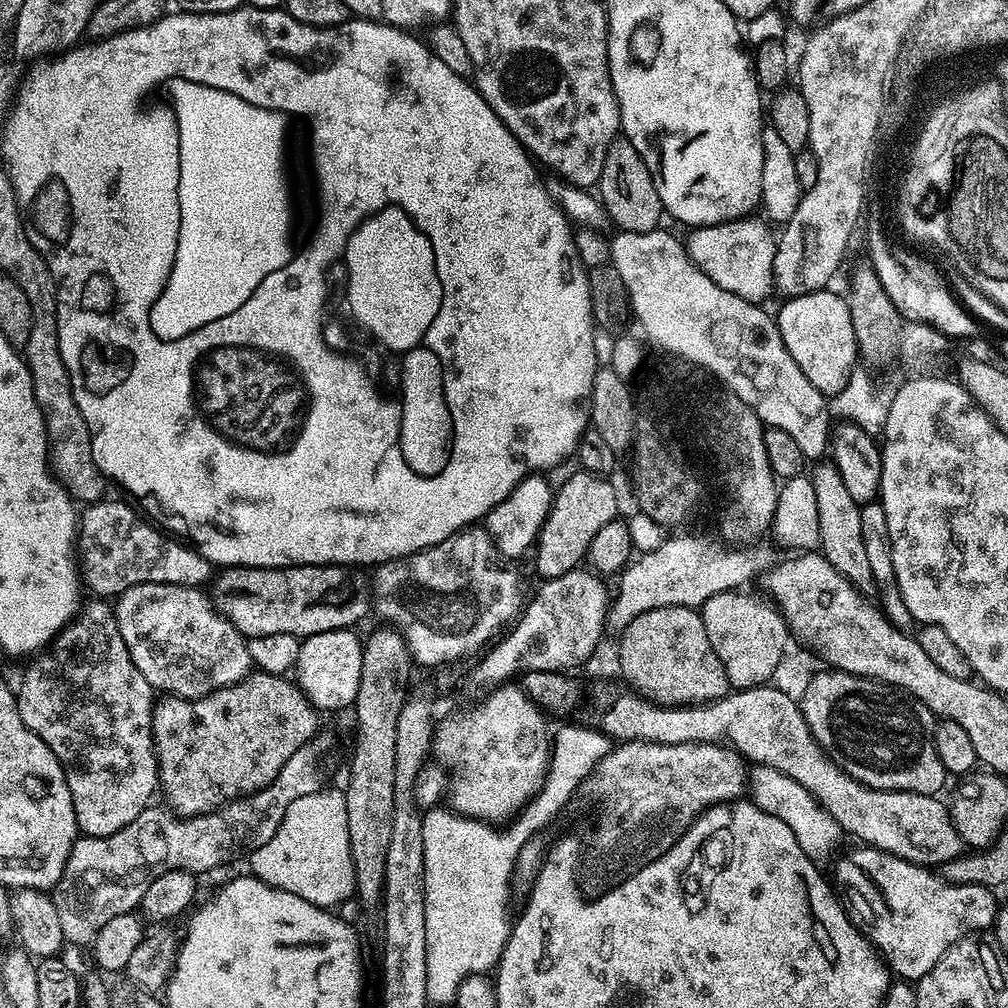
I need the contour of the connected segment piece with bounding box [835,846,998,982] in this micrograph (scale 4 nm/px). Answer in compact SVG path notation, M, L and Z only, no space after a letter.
M877 848L857 849L835 861L836 876L844 887L851 915L901 981L921 980L951 944L995 925L998 900L992 897L993 889L977 884L948 884L931 867L912 864Z

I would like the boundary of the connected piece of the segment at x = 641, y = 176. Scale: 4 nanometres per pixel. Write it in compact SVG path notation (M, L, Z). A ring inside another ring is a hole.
M617 135L606 150L606 162L602 162L602 174L598 185L598 199L603 211L622 232L650 232L657 227L662 217L658 190L654 186L654 178L642 162L642 154L634 150L634 146L623 135Z

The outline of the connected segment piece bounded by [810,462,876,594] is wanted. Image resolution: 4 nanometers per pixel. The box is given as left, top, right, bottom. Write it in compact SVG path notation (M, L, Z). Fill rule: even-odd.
M820 462L810 472L814 495L818 498L818 551L821 556L838 570L855 588L868 594L876 588L876 580L870 570L870 558L866 558L866 542L862 542L861 505L850 498L846 485L842 483L842 474L838 474L836 465L831 462ZM825 463L825 464L824 464ZM817 467L817 468L816 468ZM871 590L871 591L870 591Z

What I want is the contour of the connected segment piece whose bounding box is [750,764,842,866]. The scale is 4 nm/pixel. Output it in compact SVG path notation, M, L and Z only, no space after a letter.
M765 764L753 767L750 772L750 799L759 808L766 810L766 814L782 818L782 822L794 830L794 838L798 838L798 846L802 846L806 858L816 865L824 866L828 859L831 861L841 851L842 833L838 822L834 822L834 818L830 818L826 809L806 790L806 786L794 782L794 778Z

